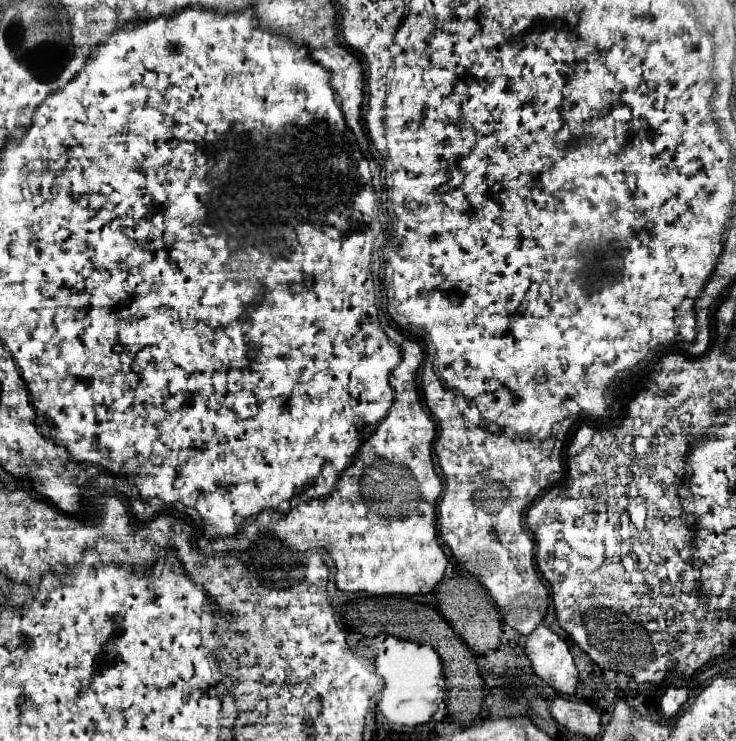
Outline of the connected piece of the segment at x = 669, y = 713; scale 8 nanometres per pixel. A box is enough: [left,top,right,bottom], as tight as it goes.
[661,685,690,717]

